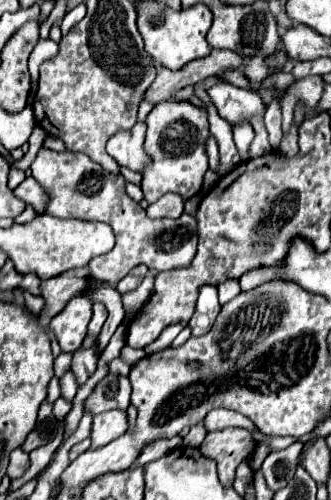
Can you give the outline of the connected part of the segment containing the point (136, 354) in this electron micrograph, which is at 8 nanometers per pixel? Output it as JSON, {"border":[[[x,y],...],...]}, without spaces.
{"border":[[[125,345],[121,351],[120,358],[130,365],[134,365],[137,361],[144,358],[146,353],[144,349],[133,349]]]}

